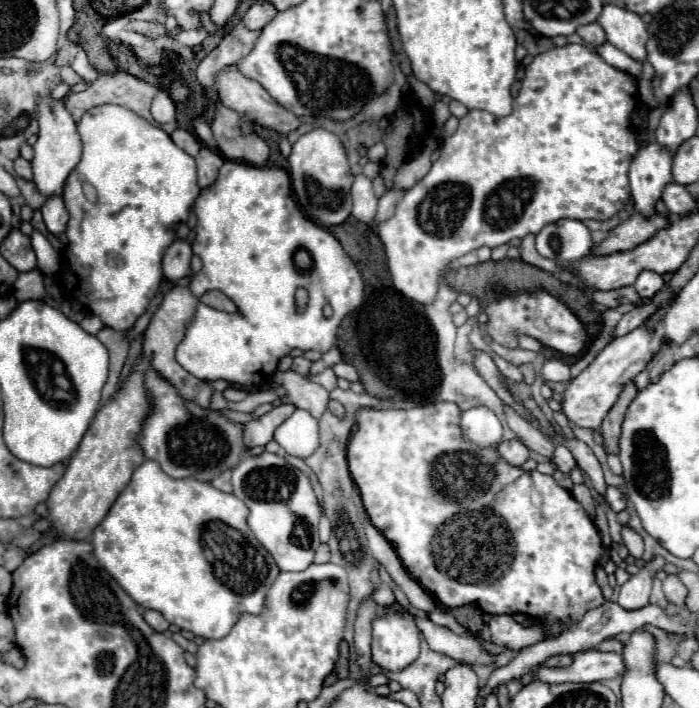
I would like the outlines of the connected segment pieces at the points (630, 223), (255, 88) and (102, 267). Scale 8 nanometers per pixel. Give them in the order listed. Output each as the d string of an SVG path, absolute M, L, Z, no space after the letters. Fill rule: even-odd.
M633 212L627 222L621 222L617 228L609 232L609 236L595 248L595 254L613 254L613 252L625 252L633 250L635 246L647 242L657 234L657 230L663 230L669 226L669 218L655 212L653 218L641 218L641 214Z
M223 68L217 72L215 76L215 90L219 94L219 100L227 106L227 108L233 108L235 112L239 112L241 116L247 116L249 120L257 122L259 126L263 128L269 128L269 130L275 130L279 132L281 136L287 136L289 132L297 130L301 120L295 116L295 114L289 114L289 110L285 110L281 104L277 104L277 100L273 100L269 96L269 92L255 80L243 76L237 68Z
M95 106L93 110L87 110L77 124L77 132L83 142L83 156L69 174L63 190L63 202L71 224L71 271L66 272L71 277L63 280L76 284L67 285L67 292L77 292L79 287L85 300L93 300L93 312L99 312L105 326L127 330L157 294L163 280L163 252L175 240L177 226L187 222L189 210L201 192L195 158L175 146L165 130L149 124L123 106ZM85 186L95 188L95 204L85 196Z

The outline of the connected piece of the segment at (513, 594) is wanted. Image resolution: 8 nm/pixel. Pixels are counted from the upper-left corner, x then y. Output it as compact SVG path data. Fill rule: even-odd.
M435 402L429 406L419 406L411 410L361 410L357 418L357 430L349 440L347 446L347 460L353 480L359 486L363 506L367 510L367 516L371 524L391 542L395 544L395 550L407 568L407 572L425 588L429 590L439 604L447 608L463 606L477 602L479 608L487 614L515 614L523 612L535 618L547 618L547 620L563 620L573 618L575 622L591 608L597 608L605 602L601 588L595 582L595 566L601 560L605 548L601 544L601 536L583 510L583 506L571 496L569 490L561 488L553 476L545 476L541 472L525 472L521 468L515 468L507 464L497 450L481 450L473 444L467 444L461 440L461 410L451 402Z

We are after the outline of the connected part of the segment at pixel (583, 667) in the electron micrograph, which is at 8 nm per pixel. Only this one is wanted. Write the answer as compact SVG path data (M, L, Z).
M587 650L573 656L573 664L567 668L535 668L535 680L543 680L547 684L561 682L597 682L615 678L625 672L625 662L621 654L615 652L599 652Z

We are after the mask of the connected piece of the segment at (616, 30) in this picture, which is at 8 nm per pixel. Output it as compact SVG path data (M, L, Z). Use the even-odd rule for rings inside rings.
M605 4L597 22L603 26L607 40L613 46L623 50L637 62L641 62L641 58L647 58L645 42L649 36L647 26L639 14L613 4Z

